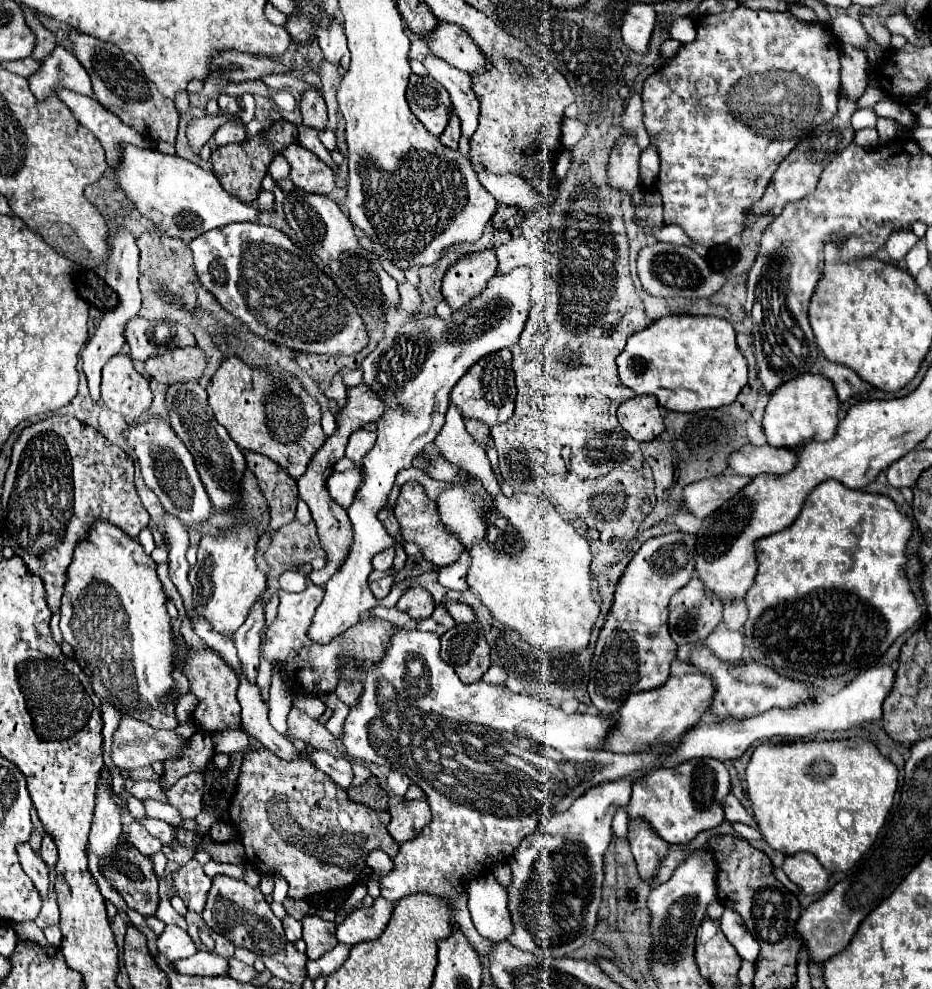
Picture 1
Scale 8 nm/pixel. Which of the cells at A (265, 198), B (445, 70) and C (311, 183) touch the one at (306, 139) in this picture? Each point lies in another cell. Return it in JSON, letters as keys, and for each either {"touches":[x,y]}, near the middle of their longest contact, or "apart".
{"A":"apart","B":"apart","C":{"touches":[319,157]}}

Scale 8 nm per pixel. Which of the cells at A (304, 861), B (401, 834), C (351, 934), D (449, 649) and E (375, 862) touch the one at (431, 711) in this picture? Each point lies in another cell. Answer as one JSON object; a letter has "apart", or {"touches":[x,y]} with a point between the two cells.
{"A":{"touches":[397,851]},"B":{"touches":[423,826]},"C":{"touches":[386,898]},"D":{"touches":[452,665]},"E":{"touches":[390,869]}}

